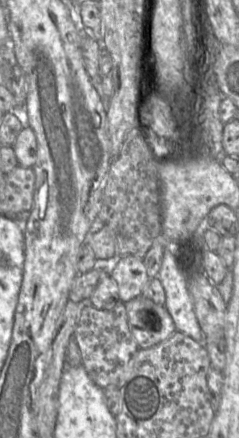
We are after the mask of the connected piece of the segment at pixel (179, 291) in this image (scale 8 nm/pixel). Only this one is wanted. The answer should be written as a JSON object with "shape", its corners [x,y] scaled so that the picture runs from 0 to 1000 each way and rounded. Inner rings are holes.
{"shape":[[[715,559],[695,562],[657,632],[690,664],[686,701],[720,724],[736,756],[770,760],[824,781],[849,781],[854,765],[812,712],[787,646],[762,628],[745,582]]]}

